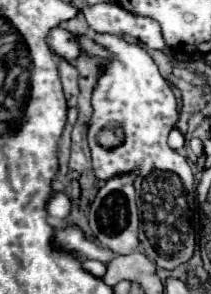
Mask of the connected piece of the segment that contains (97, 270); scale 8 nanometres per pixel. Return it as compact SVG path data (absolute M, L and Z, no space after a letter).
M89 259L89 261L83 261L83 269L89 271L91 275L95 277L103 277L105 271L107 271L107 265L103 261L95 261L95 259Z

